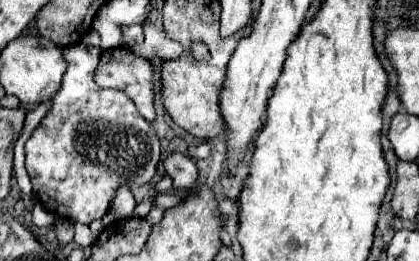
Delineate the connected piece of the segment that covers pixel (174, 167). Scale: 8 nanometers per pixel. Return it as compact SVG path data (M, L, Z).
M173 153L167 157L165 171L167 171L167 175L173 177L173 187L181 189L181 191L193 189L197 183L197 177L199 177L199 169L197 169L195 161L181 153Z

